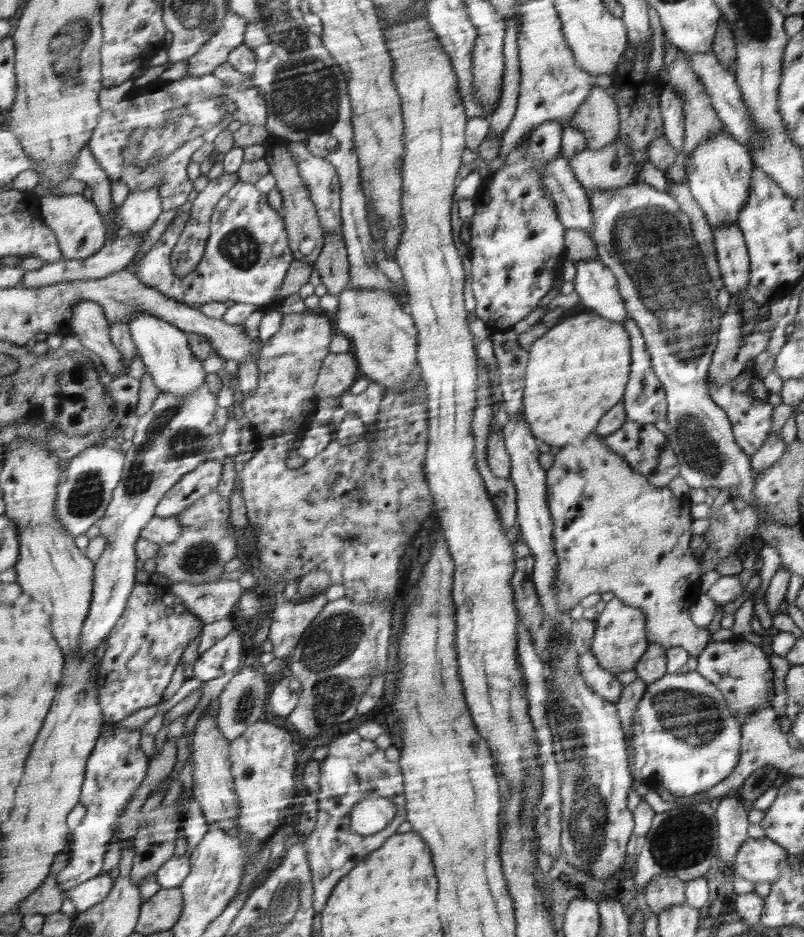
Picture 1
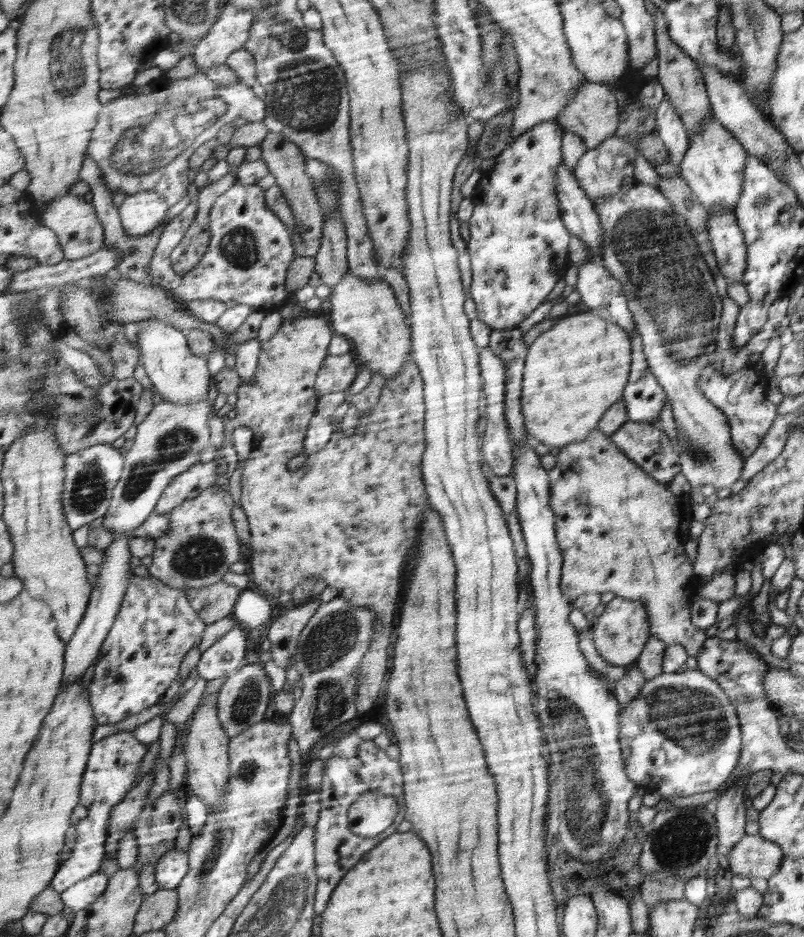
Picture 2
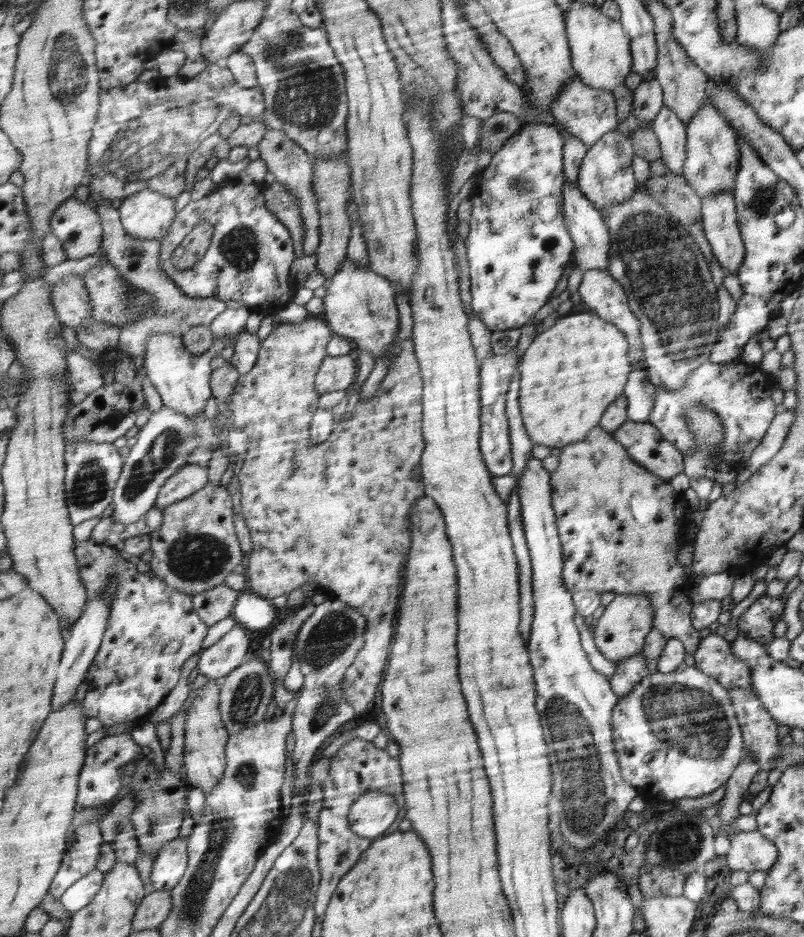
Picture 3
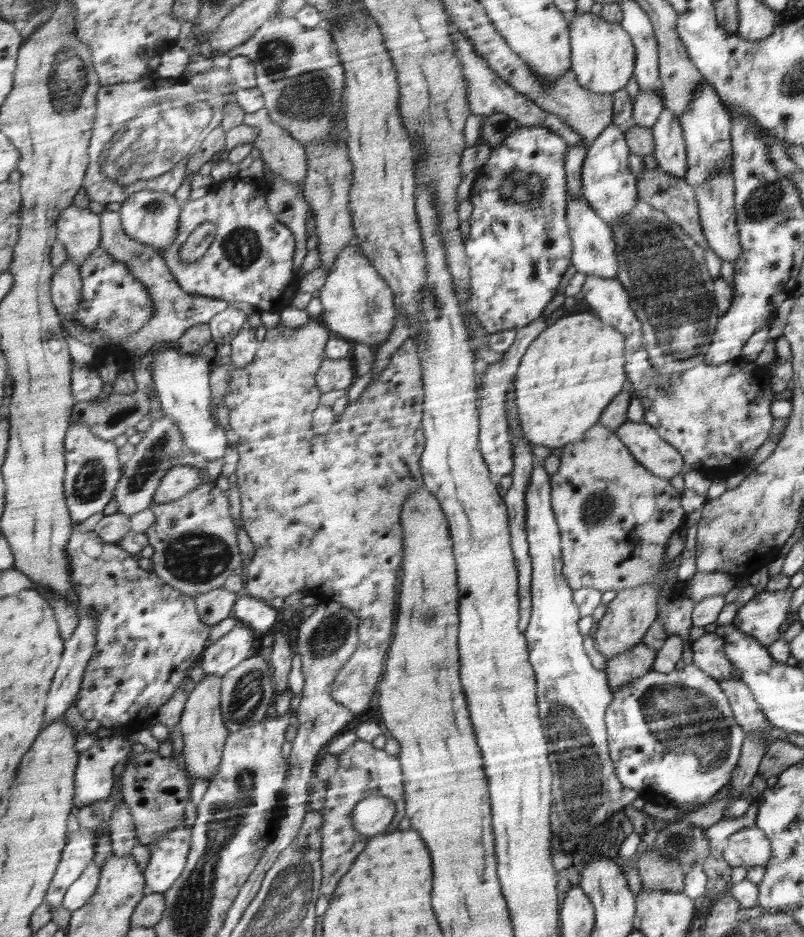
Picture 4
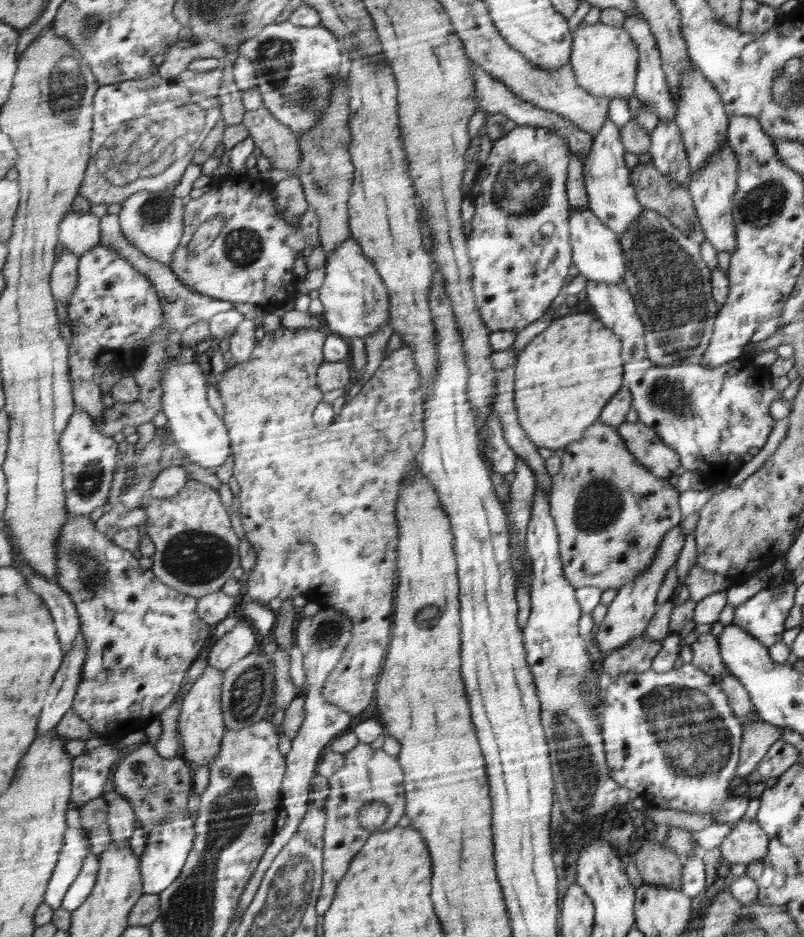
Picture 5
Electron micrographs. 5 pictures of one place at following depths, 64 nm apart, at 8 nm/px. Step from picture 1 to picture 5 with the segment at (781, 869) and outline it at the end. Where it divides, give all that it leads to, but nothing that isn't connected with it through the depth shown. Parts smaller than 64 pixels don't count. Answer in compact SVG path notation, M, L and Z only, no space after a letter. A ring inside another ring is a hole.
M756 818L750 822L738 820L718 848L731 864L761 862L769 854L769 835Z

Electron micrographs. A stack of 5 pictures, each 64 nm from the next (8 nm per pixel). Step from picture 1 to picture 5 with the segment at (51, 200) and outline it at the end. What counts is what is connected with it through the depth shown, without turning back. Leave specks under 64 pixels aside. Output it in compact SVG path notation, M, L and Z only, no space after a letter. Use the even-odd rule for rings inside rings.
M70 211L62 221L61 243L78 257L84 257L92 248L102 245L102 220L103 217L91 212L78 214Z

